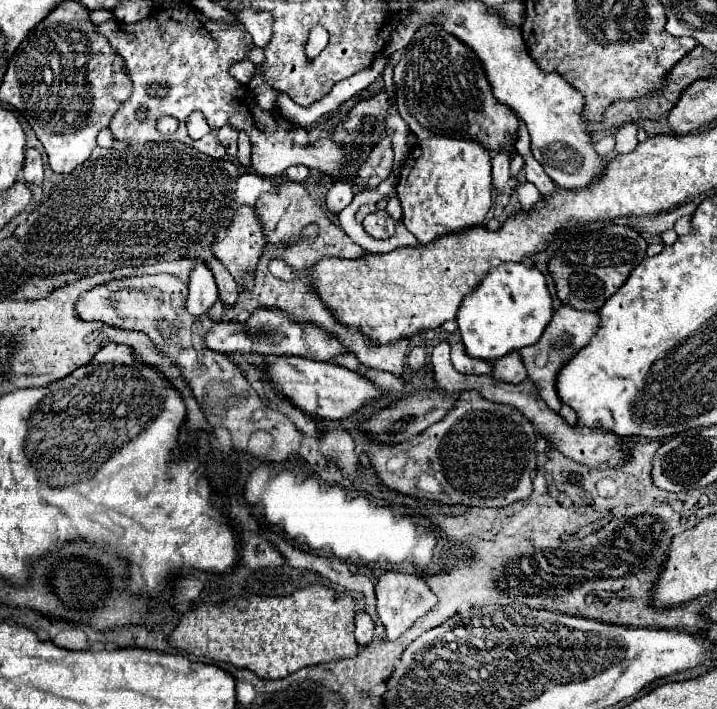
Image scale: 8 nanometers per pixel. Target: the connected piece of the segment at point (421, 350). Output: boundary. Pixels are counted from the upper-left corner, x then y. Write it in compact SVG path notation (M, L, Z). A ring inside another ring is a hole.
M415 347L411 351L411 355L409 355L409 367L413 371L419 371L425 365L427 365L427 351L425 351L425 347Z

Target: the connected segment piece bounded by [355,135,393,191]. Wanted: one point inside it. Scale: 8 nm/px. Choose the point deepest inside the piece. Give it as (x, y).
(377, 167)

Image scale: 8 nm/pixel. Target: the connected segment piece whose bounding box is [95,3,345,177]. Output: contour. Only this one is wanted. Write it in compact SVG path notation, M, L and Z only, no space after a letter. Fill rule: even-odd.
M157 3L147 19L139 23L117 23L115 19L95 25L95 31L107 37L115 55L123 59L123 69L133 83L133 95L119 105L113 113L109 129L117 141L127 145L137 143L155 143L163 141L165 137L155 129L155 121L161 115L173 115L179 121L179 129L169 135L169 141L179 141L185 145L195 147L197 151L205 153L215 159L224 159L225 147L217 139L217 129L223 125L231 125L237 131L245 131L253 145L253 171L265 177L281 175L291 165L305 165L311 169L327 171L337 175L337 163L341 163L345 151L341 147L333 147L329 139L309 141L307 129L295 125L293 121L285 119L277 109L263 111L251 89L231 77L229 67L237 61L247 59L247 51L253 47L253 39L241 21L235 23L221 23L215 19L205 17L193 5L187 3ZM149 81L167 83L169 93L165 99L155 99L147 95ZM145 107L147 117L145 121L137 121L135 113ZM191 111L201 111L213 129L201 141L193 141L187 135L185 119Z

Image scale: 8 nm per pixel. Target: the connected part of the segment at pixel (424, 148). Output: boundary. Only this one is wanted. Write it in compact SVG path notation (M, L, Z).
M429 137L427 141L419 141L417 147L411 149L409 157L405 159L405 165L399 175L397 183L397 197L403 207L403 223L405 227L417 237L421 245L433 243L435 239L459 233L469 227L481 227L485 221L487 211L493 205L493 193L491 193L491 155L483 147L477 147L477 143L467 139L451 139L451 137Z

